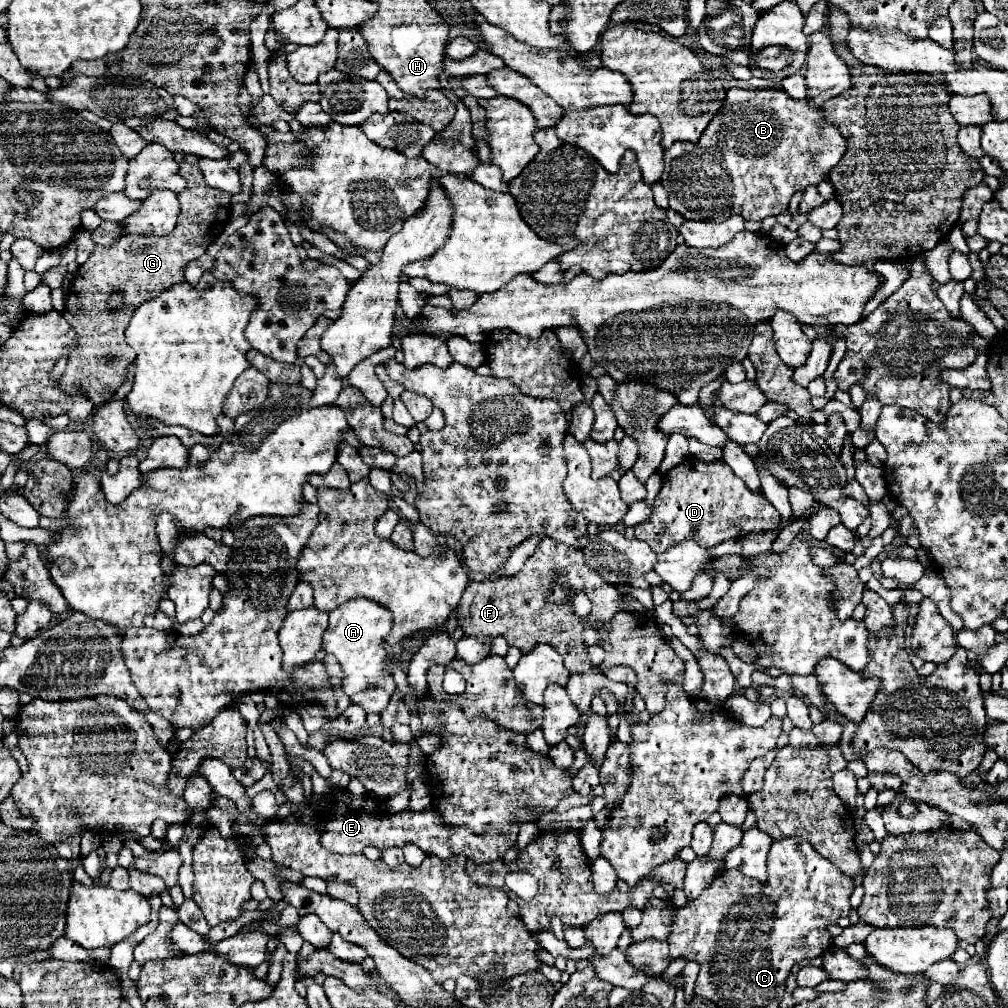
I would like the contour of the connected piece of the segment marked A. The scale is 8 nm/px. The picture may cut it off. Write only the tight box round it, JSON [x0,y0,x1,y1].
[323,599,396,695]

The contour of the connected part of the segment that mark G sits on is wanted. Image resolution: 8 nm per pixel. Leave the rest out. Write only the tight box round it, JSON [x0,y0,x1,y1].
[59,163,231,407]

